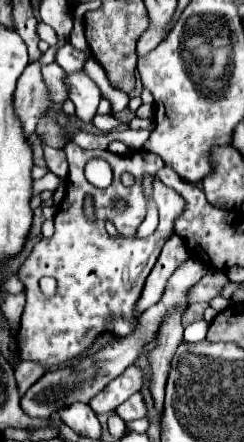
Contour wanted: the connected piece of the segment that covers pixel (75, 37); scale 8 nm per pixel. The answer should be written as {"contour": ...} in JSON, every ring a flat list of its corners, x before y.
{"contour":[[81,20,75,22,75,28,73,28,71,36,69,36,69,42,71,42,75,48,79,48,79,50,89,52,89,46,87,46,87,42,85,42,85,34,83,34,83,24,81,24]]}

